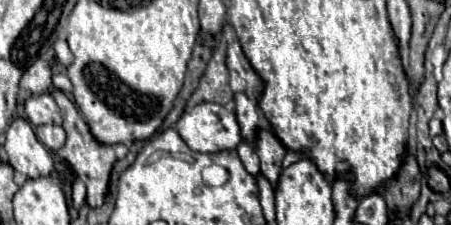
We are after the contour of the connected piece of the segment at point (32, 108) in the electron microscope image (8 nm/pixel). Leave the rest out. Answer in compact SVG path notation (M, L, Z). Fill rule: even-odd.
M41 93L41 95L31 95L25 103L25 113L27 119L33 125L61 125L61 111L57 109L57 103L53 101L51 93Z

